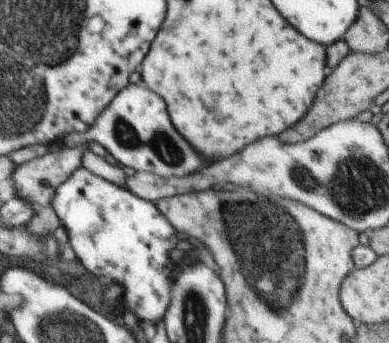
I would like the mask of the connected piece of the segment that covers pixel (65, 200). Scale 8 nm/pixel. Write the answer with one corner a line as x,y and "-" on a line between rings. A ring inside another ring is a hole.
82,166
76,169
68,179
64,179
56,191
52,193
51,207
68,235
69,251
72,258
84,263
84,267
94,273
96,277
108,277
112,283
124,289
122,293
122,307
132,311
138,321
144,323
158,323
170,301
172,301
172,287
174,287
174,261
170,259
170,251
176,249
178,237
171,222
160,213
154,202
137,197
130,191
120,189
100,177
96,177

